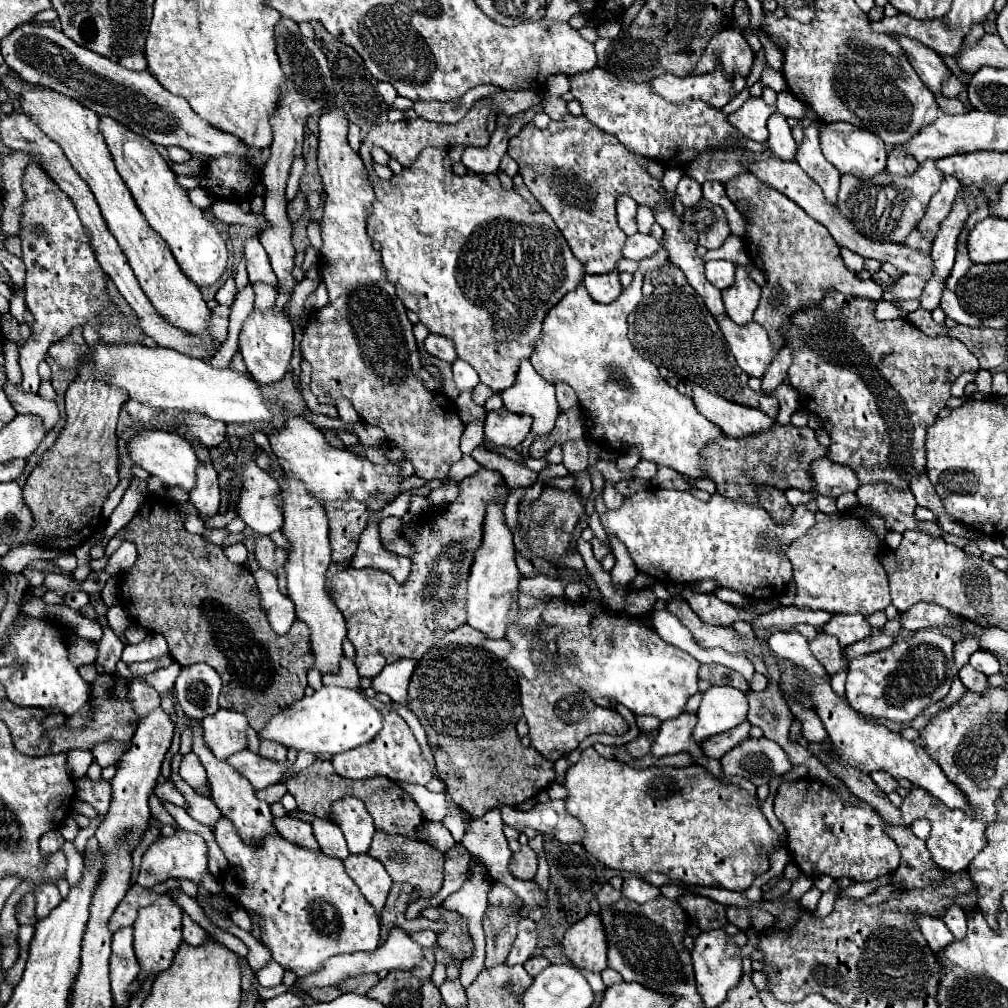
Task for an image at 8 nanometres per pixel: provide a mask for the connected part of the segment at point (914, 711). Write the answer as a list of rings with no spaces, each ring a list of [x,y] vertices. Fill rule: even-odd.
[[[937,628],[917,630],[909,640],[897,640],[891,648],[857,656],[847,670],[847,702],[863,716],[887,718],[909,724],[925,708],[945,698],[957,668],[953,664],[953,642]]]

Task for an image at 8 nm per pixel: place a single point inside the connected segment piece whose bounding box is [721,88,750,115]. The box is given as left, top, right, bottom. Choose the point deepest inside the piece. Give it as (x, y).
(736, 102)

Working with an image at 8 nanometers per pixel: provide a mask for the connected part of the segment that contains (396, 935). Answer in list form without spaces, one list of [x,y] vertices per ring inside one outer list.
[[[393,928],[387,942],[383,946],[379,946],[373,952],[357,952],[357,954],[341,954],[341,956],[333,956],[329,958],[323,968],[319,972],[315,972],[313,976],[305,976],[297,980],[297,988],[299,990],[309,990],[313,986],[335,986],[341,980],[349,978],[349,976],[357,976],[357,974],[367,974],[367,972],[381,972],[381,970],[413,970],[423,962],[423,948],[413,942],[405,932],[401,932],[401,928]]]

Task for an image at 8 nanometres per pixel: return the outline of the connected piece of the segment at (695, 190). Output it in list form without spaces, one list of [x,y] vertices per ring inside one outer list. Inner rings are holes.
[[[683,176],[681,182],[677,184],[677,196],[679,196],[679,200],[681,200],[681,204],[683,204],[685,208],[691,208],[691,206],[699,204],[699,200],[703,198],[703,194],[701,194],[701,184],[695,182],[695,180],[689,178],[689,176]]]

